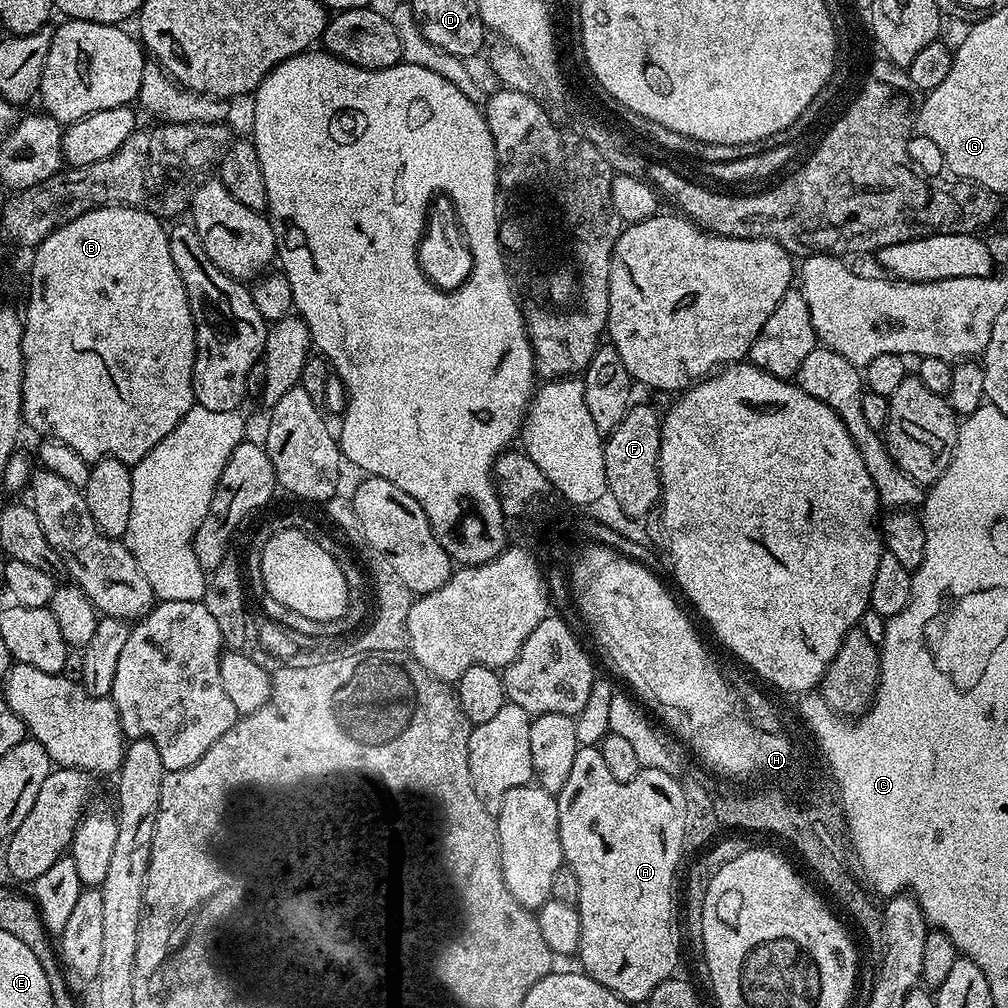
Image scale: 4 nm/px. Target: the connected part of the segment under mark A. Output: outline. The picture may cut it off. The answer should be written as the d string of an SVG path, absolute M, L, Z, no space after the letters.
M579 747L574 754L574 766L570 766L570 778L566 778L566 786L556 796L558 806L558 834L562 842L564 864L578 877L578 890L580 891L580 950L578 959L579 967L594 982L606 986L616 996L621 996L629 1005L643 1005L654 994L654 986L673 979L677 975L676 967L680 964L680 940L676 937L676 924L678 928L678 900L672 897L672 887L676 884L676 867L680 864L680 856L685 855L683 842L686 819L686 798L683 786L679 779L662 770L641 767L640 772L630 782L618 782L614 774L606 767L599 747Z

